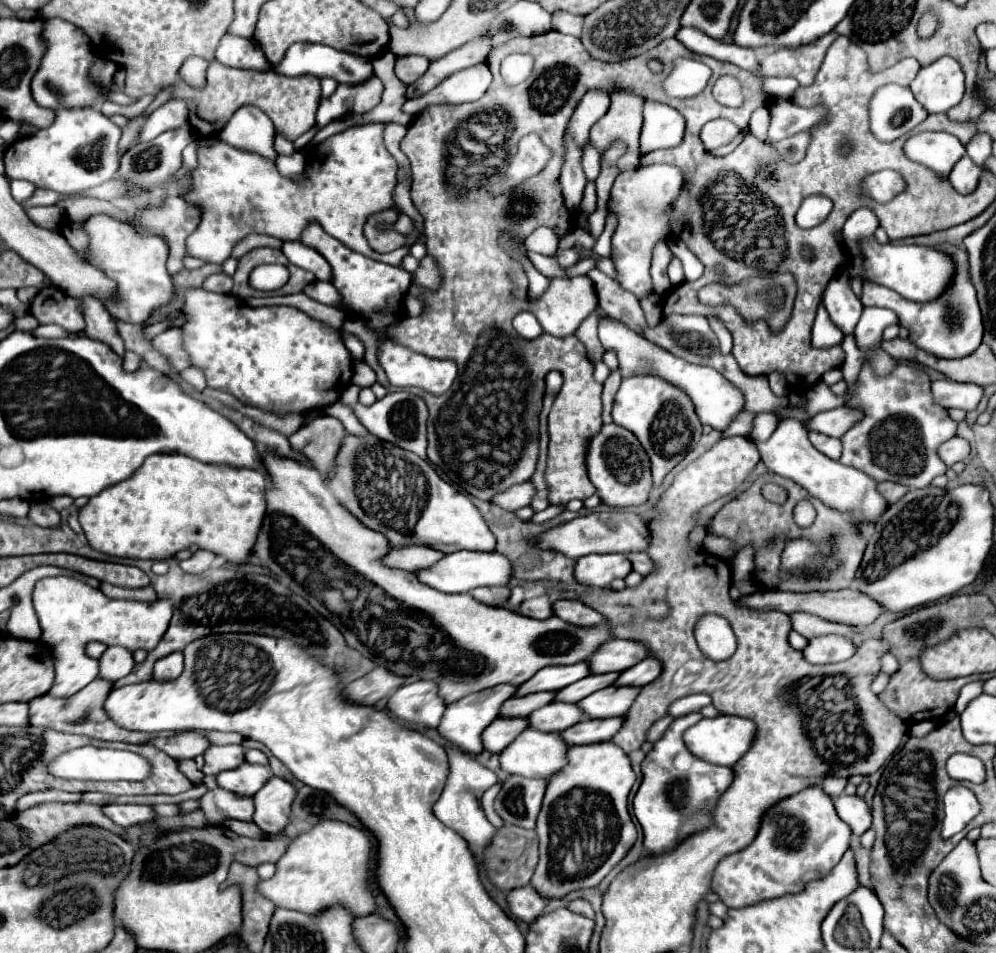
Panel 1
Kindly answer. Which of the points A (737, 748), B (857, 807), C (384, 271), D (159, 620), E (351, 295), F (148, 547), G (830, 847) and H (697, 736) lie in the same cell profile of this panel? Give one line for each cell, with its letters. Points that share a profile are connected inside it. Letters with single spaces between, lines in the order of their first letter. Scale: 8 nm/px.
A H
B
C E
D
F
G

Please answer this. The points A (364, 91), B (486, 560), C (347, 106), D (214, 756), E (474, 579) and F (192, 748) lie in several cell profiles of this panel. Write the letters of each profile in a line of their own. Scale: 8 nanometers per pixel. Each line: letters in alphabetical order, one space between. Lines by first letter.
A C
B E
D
F

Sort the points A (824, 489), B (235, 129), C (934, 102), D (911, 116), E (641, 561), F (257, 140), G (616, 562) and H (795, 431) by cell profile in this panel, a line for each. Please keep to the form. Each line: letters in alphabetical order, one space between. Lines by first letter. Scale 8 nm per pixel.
A H
B F
C
D
E
G

